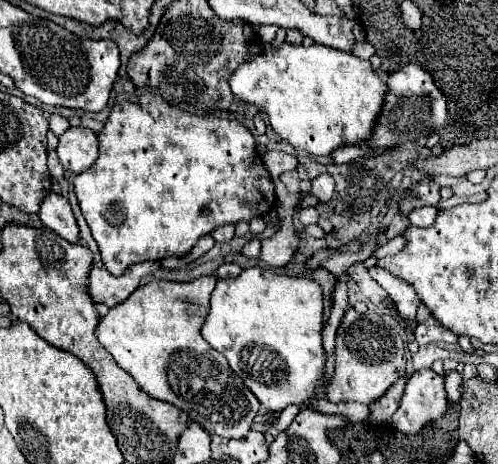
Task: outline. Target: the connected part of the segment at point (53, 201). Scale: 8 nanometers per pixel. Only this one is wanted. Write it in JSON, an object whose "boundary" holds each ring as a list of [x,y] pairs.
{"boundary":[[[54,192],[46,194],[46,198],[42,200],[42,206],[38,210],[38,216],[46,228],[54,230],[68,242],[78,242],[80,230],[74,220],[74,214],[70,210],[70,204],[64,196],[58,196]]]}

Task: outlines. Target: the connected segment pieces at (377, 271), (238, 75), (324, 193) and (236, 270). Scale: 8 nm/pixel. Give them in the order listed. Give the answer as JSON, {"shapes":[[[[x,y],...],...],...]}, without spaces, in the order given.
{"shapes":[[[[372,268],[368,272],[386,290],[386,294],[396,302],[396,308],[404,318],[410,318],[410,320],[416,318],[418,302],[416,302],[414,288],[408,282],[396,278],[394,274],[390,274],[388,270],[382,270],[382,268]]],[[[284,42],[280,50],[266,48],[264,54],[240,64],[230,78],[230,88],[240,100],[246,100],[260,110],[266,110],[272,130],[280,134],[280,138],[288,140],[294,148],[302,148],[314,156],[330,156],[340,146],[366,142],[374,132],[374,120],[384,106],[384,96],[388,94],[388,86],[372,70],[372,64],[368,60],[346,54],[342,50],[338,52],[328,46],[312,44],[306,48],[302,44],[292,46],[288,42]]],[[[320,174],[318,178],[312,180],[312,194],[320,200],[326,202],[334,194],[334,178],[330,174]]],[[[222,264],[216,272],[216,278],[222,280],[222,278],[236,278],[238,274],[242,272],[242,268],[238,264]]]]}

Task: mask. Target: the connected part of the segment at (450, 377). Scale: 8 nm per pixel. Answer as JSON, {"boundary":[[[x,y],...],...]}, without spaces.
{"boundary":[[[452,370],[444,374],[444,384],[446,384],[446,396],[450,402],[458,402],[460,394],[462,394],[462,376]]]}

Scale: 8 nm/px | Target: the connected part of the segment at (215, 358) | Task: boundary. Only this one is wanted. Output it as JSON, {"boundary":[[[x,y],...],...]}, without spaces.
{"boundary":[[[200,276],[194,282],[148,282],[100,320],[96,338],[150,398],[178,406],[208,434],[246,438],[260,402],[200,334],[214,286],[214,276]]]}

